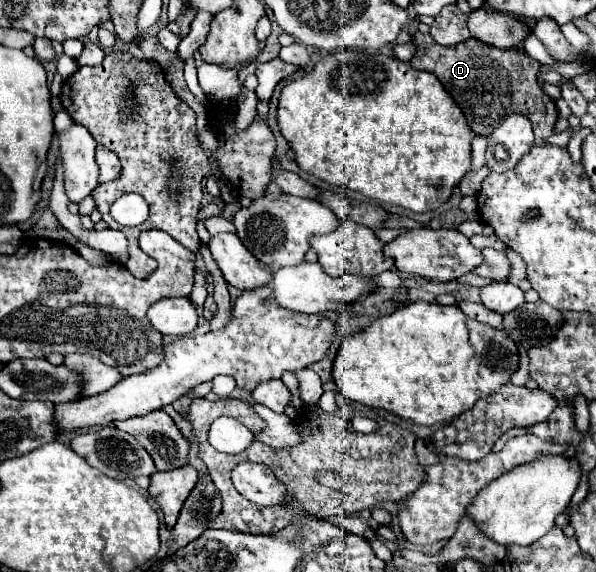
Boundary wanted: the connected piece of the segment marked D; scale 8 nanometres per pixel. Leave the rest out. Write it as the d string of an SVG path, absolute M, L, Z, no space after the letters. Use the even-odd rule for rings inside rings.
M420 33L414 35L414 45L416 53L410 59L410 65L414 69L428 69L440 79L444 89L464 111L474 133L488 137L498 127L498 119L504 119L510 113L522 113L532 121L536 137L546 139L552 135L554 123L558 119L558 109L556 103L540 89L536 81L540 63L524 51L516 47L496 49L482 41L476 41L474 37L454 47L442 47L434 43L430 35Z

